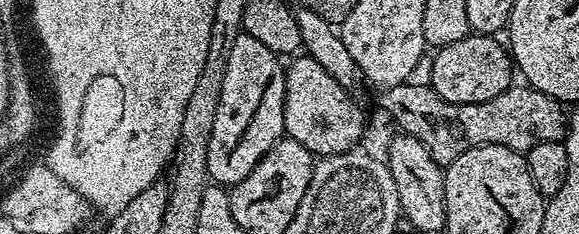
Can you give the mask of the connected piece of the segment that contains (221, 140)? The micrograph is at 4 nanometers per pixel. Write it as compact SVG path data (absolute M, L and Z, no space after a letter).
M246 34L237 38L229 51L220 101L208 144L207 175L216 185L234 186L244 180L249 170L253 170L253 166L265 158L269 149L284 139L286 77L280 57L269 50L269 46Z

